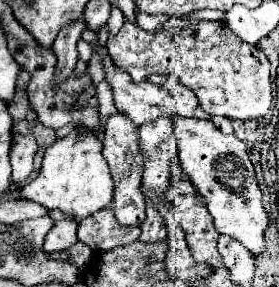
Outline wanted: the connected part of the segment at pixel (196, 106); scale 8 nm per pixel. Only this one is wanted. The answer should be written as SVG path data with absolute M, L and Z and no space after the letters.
M186 89L186 95L182 95L182 97L174 97L174 99L176 99L176 103L178 103L180 107L184 107L184 113L182 113L182 115L186 115L186 117L194 117L194 119L210 119L210 115L202 111L202 107L200 107L200 103L198 103L194 91Z

